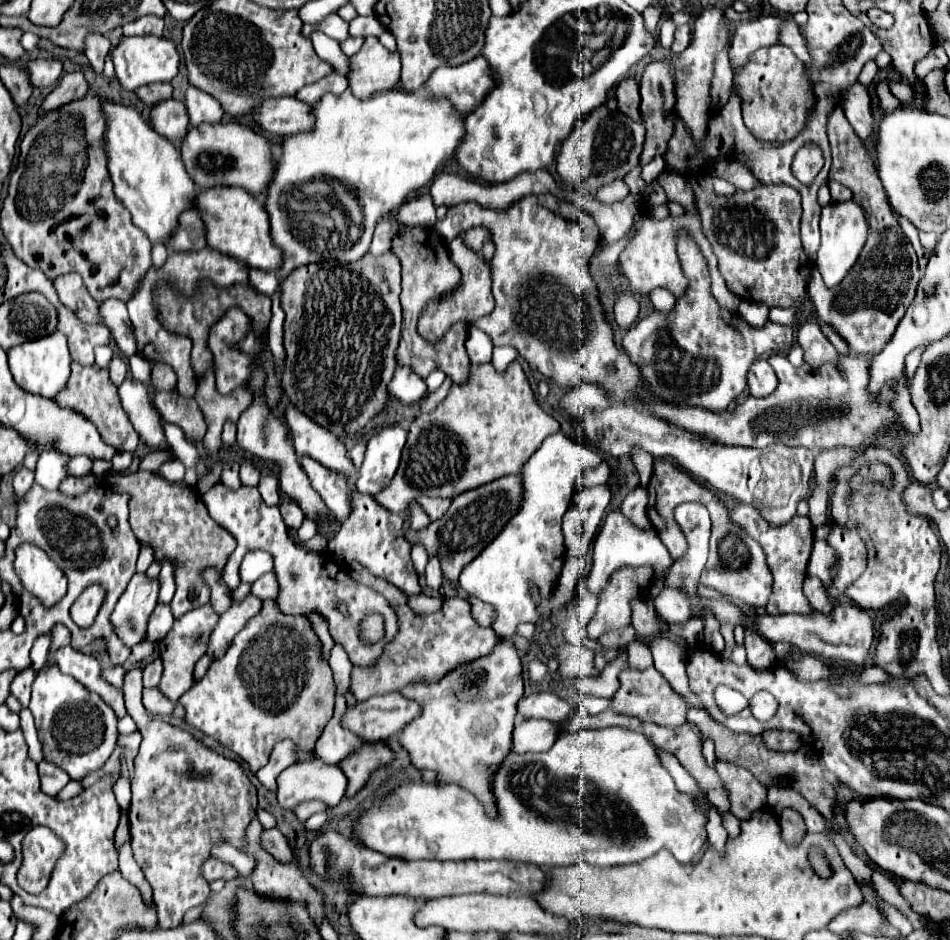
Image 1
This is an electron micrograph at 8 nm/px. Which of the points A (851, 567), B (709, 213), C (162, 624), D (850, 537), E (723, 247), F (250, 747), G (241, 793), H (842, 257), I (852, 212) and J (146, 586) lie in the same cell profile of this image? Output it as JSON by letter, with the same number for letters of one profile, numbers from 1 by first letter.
{"A":1,"B":2,"C":3,"D":1,"E":2,"F":4,"G":5,"H":6,"I":6,"J":7}

